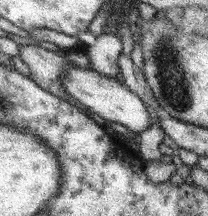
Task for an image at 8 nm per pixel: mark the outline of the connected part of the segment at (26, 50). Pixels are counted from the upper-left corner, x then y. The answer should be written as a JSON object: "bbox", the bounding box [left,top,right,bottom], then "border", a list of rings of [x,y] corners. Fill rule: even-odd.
{"bbox":[19,44,80,106],"border":[[[19,44],[19,55],[31,70],[29,78],[37,85],[61,100],[80,106],[68,97],[62,84],[64,73],[74,66],[63,52],[51,51],[39,45]]]}

